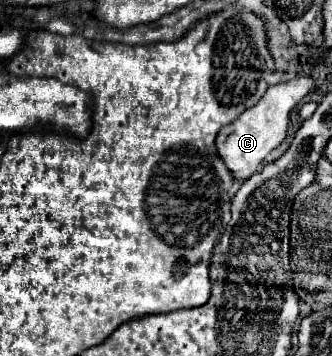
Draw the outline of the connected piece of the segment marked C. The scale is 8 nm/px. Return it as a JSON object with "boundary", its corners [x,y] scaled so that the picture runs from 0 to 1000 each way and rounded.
{"boundary":[[[892,216],[867,233],[807,244],[807,256],[765,301],[741,306],[711,340],[657,368],[651,419],[681,475],[699,486],[705,508],[741,508],[753,492],[765,492],[765,480],[783,469],[783,452],[855,396],[867,362],[867,323],[880,301],[892,301],[916,278],[916,267],[940,256],[940,244],[946,228],[934,216]]]}

